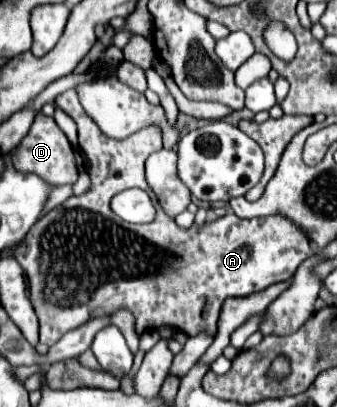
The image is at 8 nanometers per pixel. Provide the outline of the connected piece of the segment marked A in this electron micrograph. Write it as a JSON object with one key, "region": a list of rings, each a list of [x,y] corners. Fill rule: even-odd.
{"region":[[[69,89],[55,99],[55,105],[65,111],[77,123],[78,145],[87,159],[91,189],[79,197],[69,197],[63,205],[49,211],[41,217],[29,235],[17,247],[17,261],[25,269],[29,279],[31,303],[39,317],[39,341],[45,345],[57,343],[67,331],[83,325],[87,319],[109,313],[111,309],[129,309],[137,319],[137,333],[145,329],[155,329],[161,325],[171,325],[187,335],[207,333],[213,337],[217,333],[217,319],[225,299],[229,297],[247,297],[257,291],[267,289],[273,283],[285,281],[295,275],[297,267],[313,253],[309,247],[307,235],[291,225],[283,215],[259,217],[259,219],[239,219],[229,213],[217,221],[207,221],[201,227],[191,225],[189,229],[179,227],[155,199],[157,219],[147,225],[133,225],[119,219],[111,209],[109,201],[113,195],[121,193],[123,187],[141,187],[143,191],[153,193],[145,181],[145,159],[161,149],[161,129],[147,125],[141,131],[125,137],[111,139],[103,135],[97,123],[85,113],[79,103],[77,89]]]}

